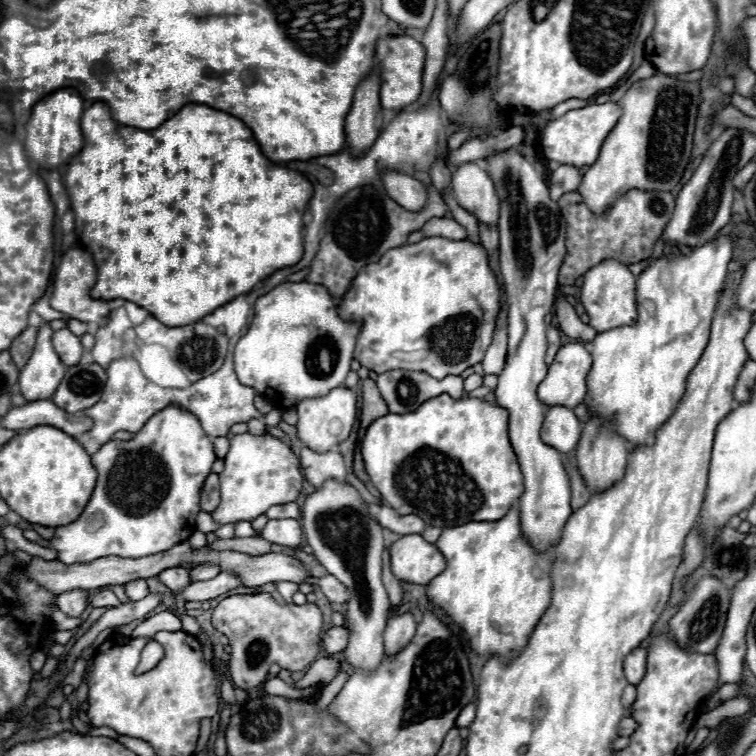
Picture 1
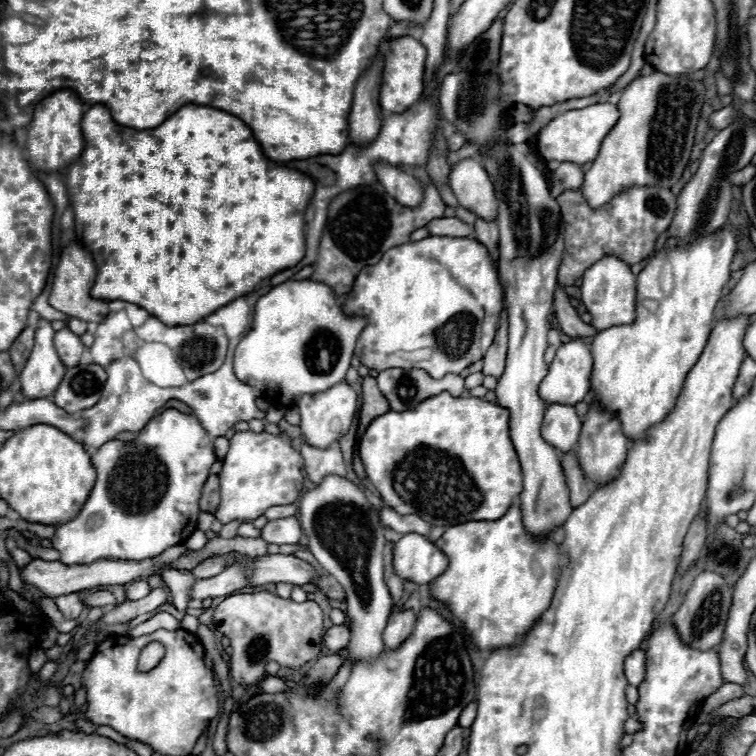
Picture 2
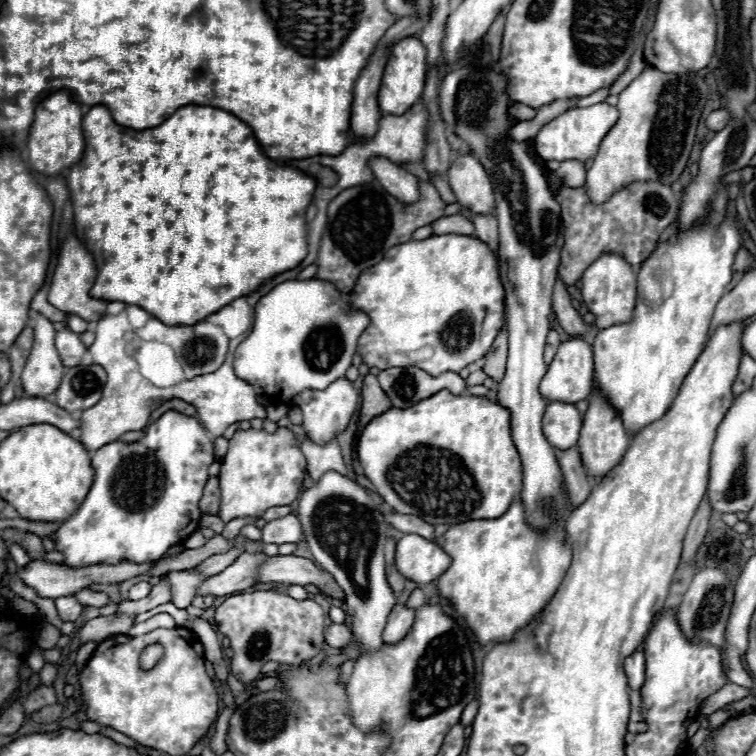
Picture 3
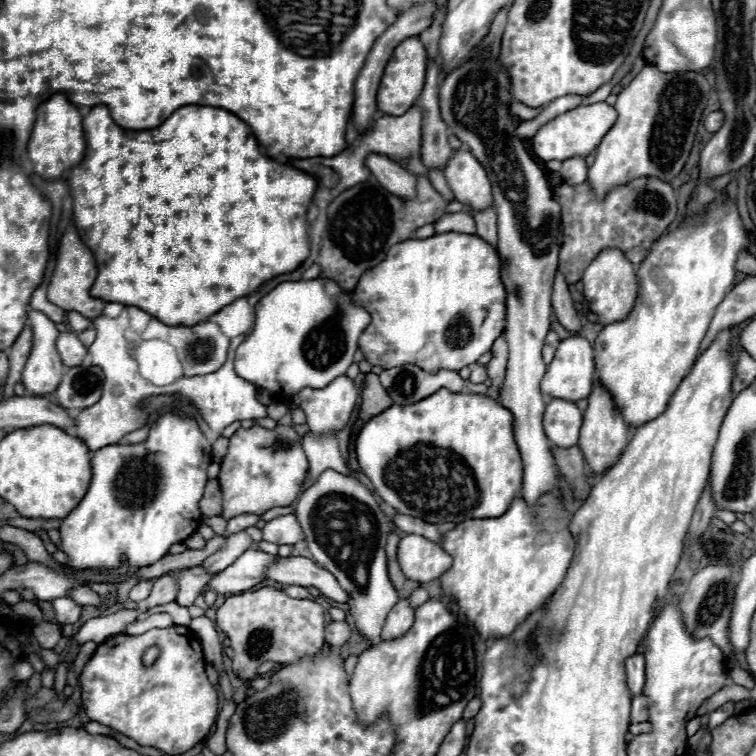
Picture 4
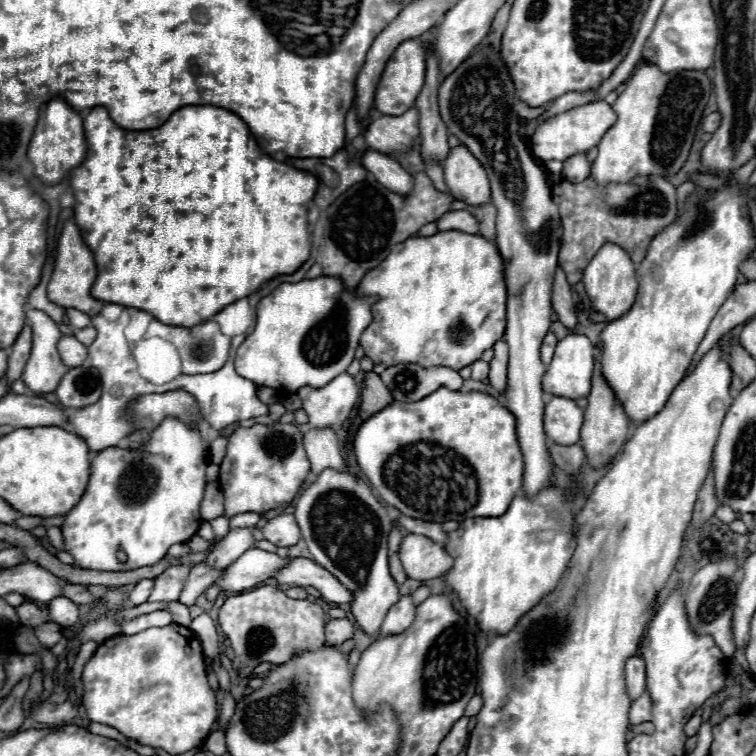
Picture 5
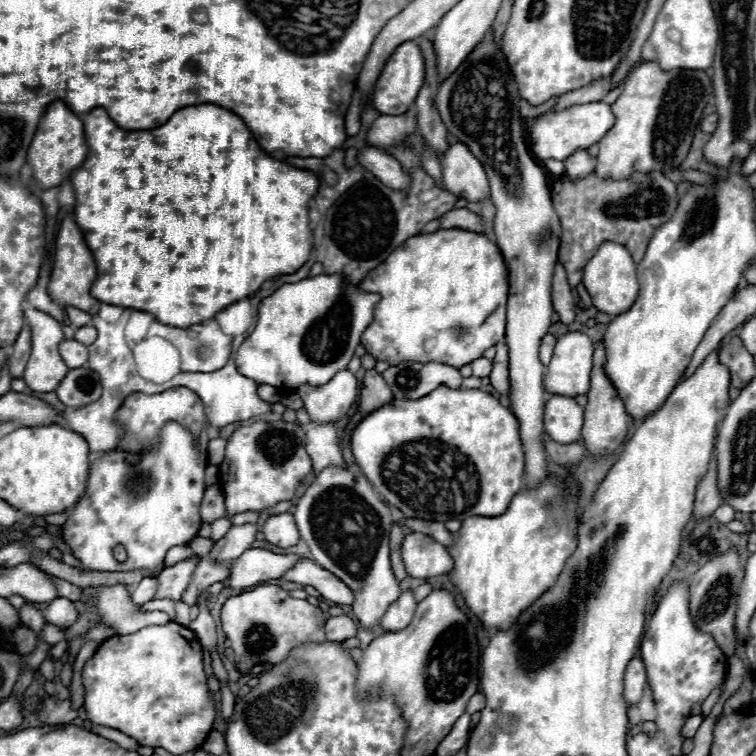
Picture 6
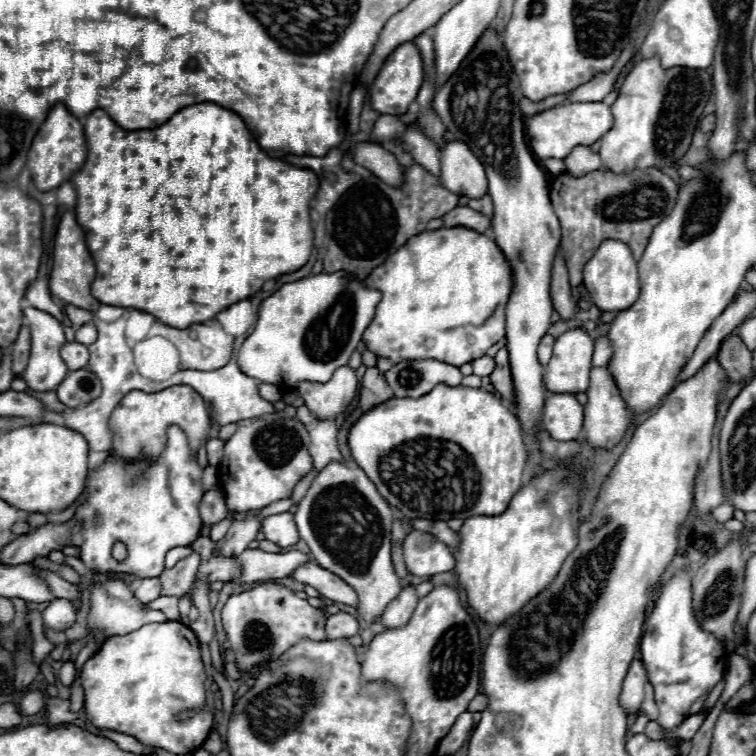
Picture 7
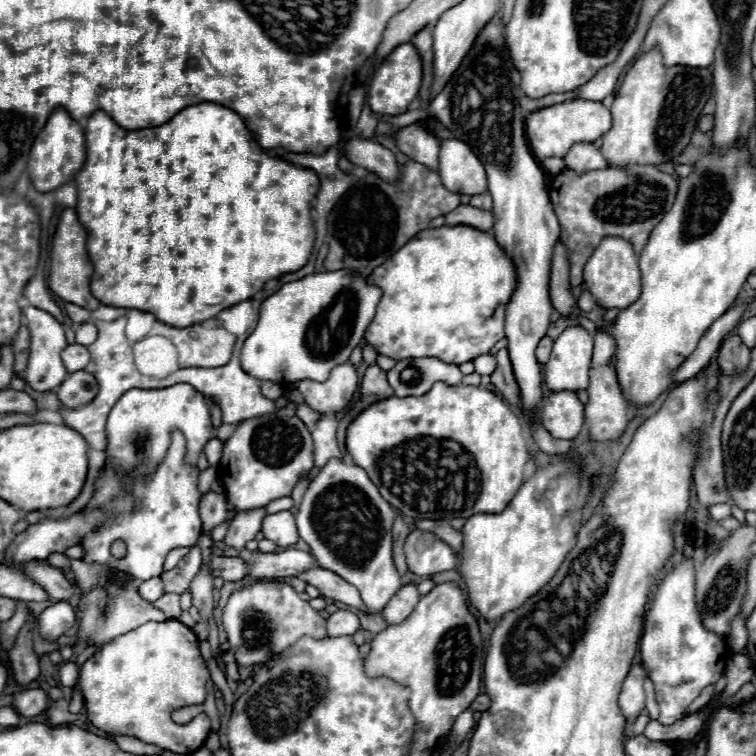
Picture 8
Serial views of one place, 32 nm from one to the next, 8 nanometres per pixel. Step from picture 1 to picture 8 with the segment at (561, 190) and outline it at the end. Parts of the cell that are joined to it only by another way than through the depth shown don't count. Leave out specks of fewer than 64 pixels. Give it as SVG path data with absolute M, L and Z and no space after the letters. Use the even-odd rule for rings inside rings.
M578 142L578 144L574 144L568 150L568 154L564 156L564 162L566 162L566 168L578 170L578 172L600 170L600 168L608 166L602 150L598 146L594 146L592 142Z

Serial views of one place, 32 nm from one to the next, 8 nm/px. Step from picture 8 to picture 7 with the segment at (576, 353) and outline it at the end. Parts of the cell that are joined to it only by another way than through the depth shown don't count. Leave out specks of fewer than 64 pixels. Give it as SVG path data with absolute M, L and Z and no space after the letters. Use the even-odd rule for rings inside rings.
M570 328L556 338L554 352L546 364L544 384L556 394L578 394L588 390L588 372L594 340L582 328Z

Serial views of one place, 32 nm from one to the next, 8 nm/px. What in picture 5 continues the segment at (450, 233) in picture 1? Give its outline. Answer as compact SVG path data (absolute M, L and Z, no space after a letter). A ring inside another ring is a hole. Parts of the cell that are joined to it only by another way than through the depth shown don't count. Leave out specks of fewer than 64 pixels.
M452 210L438 220L438 230L460 230L460 232L478 234L480 226L476 216L470 214L468 210Z

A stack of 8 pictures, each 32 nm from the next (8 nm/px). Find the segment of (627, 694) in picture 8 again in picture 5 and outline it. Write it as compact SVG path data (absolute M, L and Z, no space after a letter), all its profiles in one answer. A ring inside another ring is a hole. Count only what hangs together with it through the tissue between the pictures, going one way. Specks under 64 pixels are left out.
M632 656L626 662L626 694L630 700L638 700L646 688L646 672L640 656Z

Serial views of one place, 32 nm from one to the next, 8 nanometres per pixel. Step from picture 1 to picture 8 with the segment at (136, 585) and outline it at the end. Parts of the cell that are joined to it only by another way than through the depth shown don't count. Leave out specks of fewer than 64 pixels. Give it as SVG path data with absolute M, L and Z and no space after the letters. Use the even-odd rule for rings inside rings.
M150 578L150 580L144 580L140 586L138 586L138 592L142 594L142 598L146 598L148 602L156 602L158 598L164 596L164 584L160 578Z

